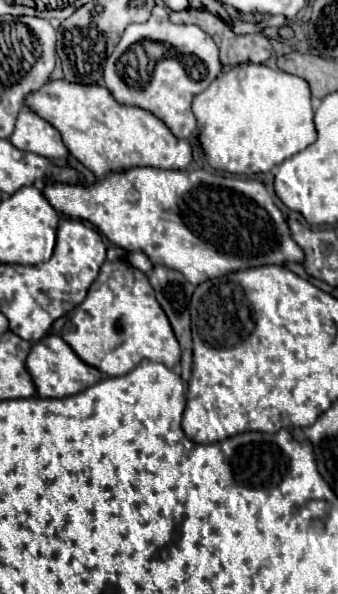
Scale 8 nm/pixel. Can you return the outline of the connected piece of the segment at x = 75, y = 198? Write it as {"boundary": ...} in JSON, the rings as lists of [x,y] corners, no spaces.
{"boundary":[[[133,167],[125,171],[111,171],[105,177],[99,177],[93,185],[83,187],[67,187],[67,183],[45,183],[43,195],[55,211],[93,223],[111,243],[127,251],[147,253],[153,263],[183,273],[185,279],[193,285],[245,267],[303,261],[303,251],[291,239],[283,213],[275,207],[273,197],[265,185],[255,179],[235,179],[207,173],[203,169],[175,171],[157,167]]]}

